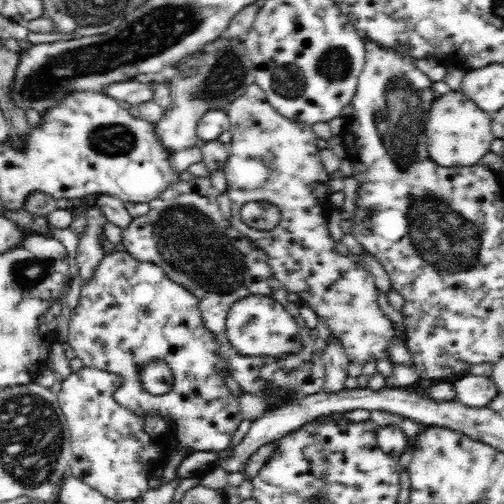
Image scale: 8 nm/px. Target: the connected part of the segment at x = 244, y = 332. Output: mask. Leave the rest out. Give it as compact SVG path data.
M251 295L238 300L227 313L226 334L232 348L242 356L284 358L302 348L296 320L282 304L266 296Z

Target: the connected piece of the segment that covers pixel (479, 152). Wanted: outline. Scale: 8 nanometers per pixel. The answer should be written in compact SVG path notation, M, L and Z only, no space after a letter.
M450 91L436 97L425 124L425 135L430 158L438 166L464 167L478 164L478 160L490 151L495 136L491 131L491 114L478 108L461 91Z

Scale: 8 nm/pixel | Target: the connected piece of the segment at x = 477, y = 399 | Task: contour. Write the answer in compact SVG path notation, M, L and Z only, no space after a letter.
M468 374L453 382L456 400L469 407L486 407L499 394L496 385L486 376Z

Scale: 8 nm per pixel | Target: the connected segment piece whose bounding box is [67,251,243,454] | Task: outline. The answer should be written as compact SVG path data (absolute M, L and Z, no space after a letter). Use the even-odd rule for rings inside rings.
M111 252L96 266L92 280L82 286L80 303L74 308L68 326L68 345L80 358L85 368L94 368L118 374L123 382L114 394L114 400L138 416L158 414L163 420L171 420L170 430L175 433L177 446L192 452L216 452L230 447L232 435L242 422L240 402L224 383L225 374L230 373L229 364L220 355L218 339L204 325L199 301L184 286L170 280L164 270L152 262L140 262L126 252ZM162 359L172 370L175 384L173 390L154 396L142 389L138 372L146 363Z

